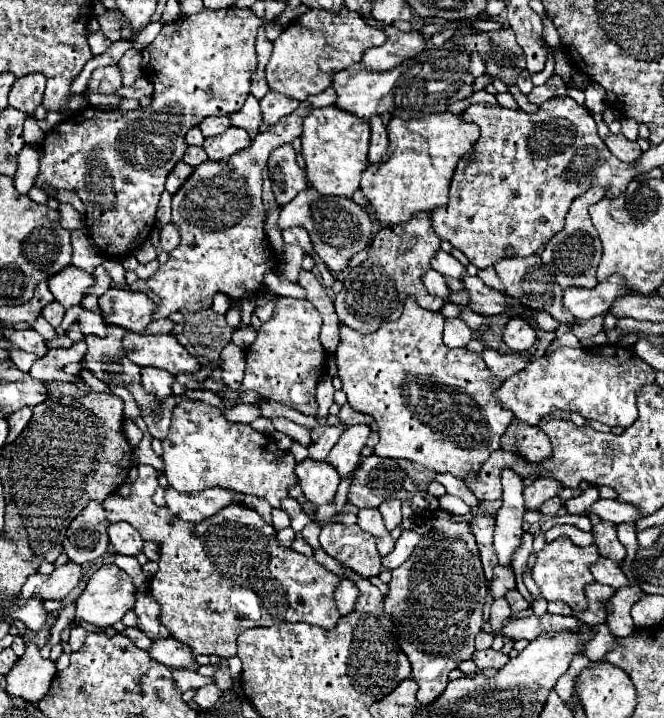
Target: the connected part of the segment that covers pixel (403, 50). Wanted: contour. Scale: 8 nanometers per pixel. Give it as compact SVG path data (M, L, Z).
M386 27L386 33L388 39L384 45L364 51L360 63L368 65L368 69L392 69L402 61L416 57L426 47L426 39L416 31L402 33L396 27Z

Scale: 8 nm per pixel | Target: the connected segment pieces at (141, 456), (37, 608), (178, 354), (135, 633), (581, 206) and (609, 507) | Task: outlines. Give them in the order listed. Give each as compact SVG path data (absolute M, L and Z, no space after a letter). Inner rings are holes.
M137 417L136 419L132 420L144 432L143 439L134 449L135 456L138 458L140 464L153 466L160 474L158 477L159 484L163 488L168 487L169 483L164 475L164 463L162 458L156 455L151 448L152 436L149 433L144 420L142 417Z
M38 597L30 599L26 605L10 605L4 609L4 615L12 617L12 619L20 619L26 623L28 629L32 631L38 631L42 625L44 625L44 619L46 619L46 611L42 607L42 601Z
M124 333L126 357L142 367L158 367L176 375L180 371L196 373L200 363L192 357L184 345L172 333L148 335L148 333Z
M128 627L128 629L124 629L124 635L130 637L138 649L148 651L148 649L152 647L152 639L146 637L146 635L144 635L140 629L136 629L136 627Z
M594 187L594 189L586 191L582 197L576 197L568 215L566 215L566 227L548 241L546 249L540 255L542 261L556 275L556 281L560 283L560 287L570 287L570 285L594 287L598 283L596 281L596 269L598 269L598 261L602 255L602 245L600 245L598 233L590 221L588 207L590 207L590 203L596 203L602 197L604 197L604 191L600 187Z
M600 499L590 507L590 513L596 513L602 521L610 521L610 523L636 523L642 517L640 509L634 509L634 505L628 505L626 501L618 501L618 499L614 501Z

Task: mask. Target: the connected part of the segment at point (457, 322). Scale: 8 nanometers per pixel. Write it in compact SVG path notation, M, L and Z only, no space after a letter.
M446 319L444 343L448 347L466 347L472 341L472 331L462 319Z

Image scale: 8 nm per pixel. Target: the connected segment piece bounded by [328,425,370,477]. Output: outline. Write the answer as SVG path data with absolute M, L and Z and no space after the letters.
M350 425L342 433L340 441L332 447L328 463L332 463L342 477L350 475L358 467L362 459L360 451L366 445L368 435L370 435L370 425Z

